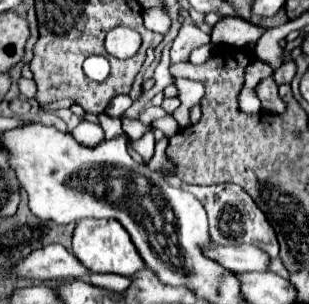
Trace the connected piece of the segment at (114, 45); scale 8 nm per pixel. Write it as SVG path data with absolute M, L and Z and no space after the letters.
M116 27L106 35L106 51L118 59L132 57L140 47L140 35L128 27Z

